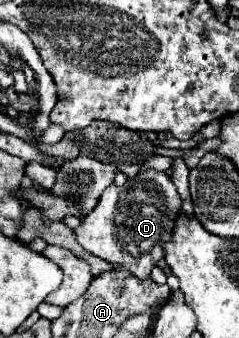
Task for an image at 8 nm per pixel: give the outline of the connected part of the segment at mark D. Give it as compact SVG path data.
M147 168L133 178L127 178L123 186L111 184L99 198L93 212L89 212L81 226L75 230L77 242L111 264L121 264L137 278L147 278L153 266L165 256L163 244L173 238L177 216L181 214L179 192L165 172Z

